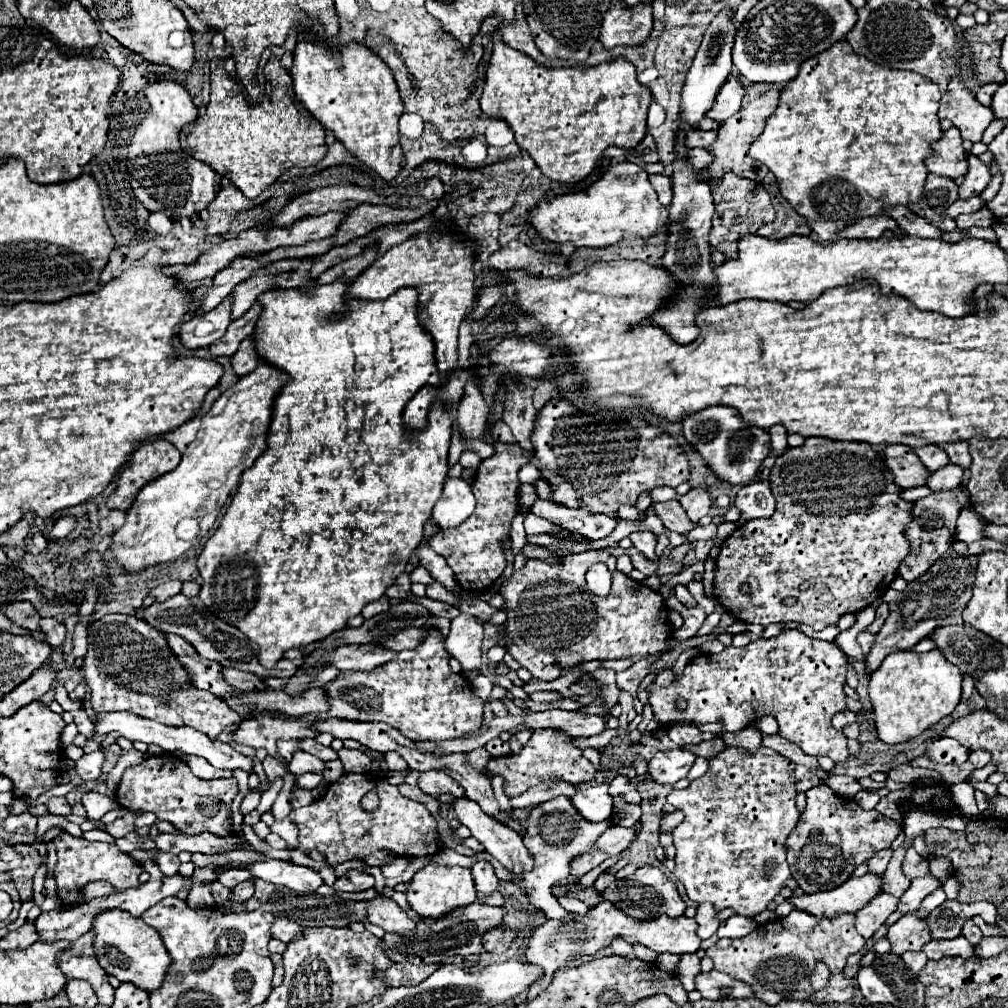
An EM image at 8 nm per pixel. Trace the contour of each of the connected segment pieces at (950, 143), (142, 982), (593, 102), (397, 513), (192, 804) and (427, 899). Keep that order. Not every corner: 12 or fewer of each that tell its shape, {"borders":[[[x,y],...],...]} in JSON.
{"borders":[[[957,127],[931,145],[925,159],[931,173],[951,179],[967,173],[967,157]],[[125,911],[93,921],[109,975],[147,993],[171,957],[159,933]],[[505,45],[481,109],[543,175],[633,149],[651,91],[631,61],[551,69]],[[267,289],[291,377],[199,599],[263,667],[405,571],[451,415],[417,289]],[[173,753],[125,769],[115,799],[181,833],[231,835],[235,777]],[[429,863],[405,895],[439,919],[477,899],[471,869]]]}

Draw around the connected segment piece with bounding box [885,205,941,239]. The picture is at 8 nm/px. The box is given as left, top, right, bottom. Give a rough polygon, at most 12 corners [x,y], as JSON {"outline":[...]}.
{"outline":[[895,205],[885,215],[897,221],[903,233],[937,239],[941,231],[909,211]]}

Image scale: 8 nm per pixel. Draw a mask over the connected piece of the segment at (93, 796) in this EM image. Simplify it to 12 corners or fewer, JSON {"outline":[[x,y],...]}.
{"outline":[[85,793],[81,803],[87,819],[99,821],[109,809],[113,799],[107,795]]}

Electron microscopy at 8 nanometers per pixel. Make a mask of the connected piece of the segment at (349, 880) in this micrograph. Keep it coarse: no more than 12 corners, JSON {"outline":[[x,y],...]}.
{"outline":[[347,871],[335,891],[367,891],[375,879],[363,871]]}

